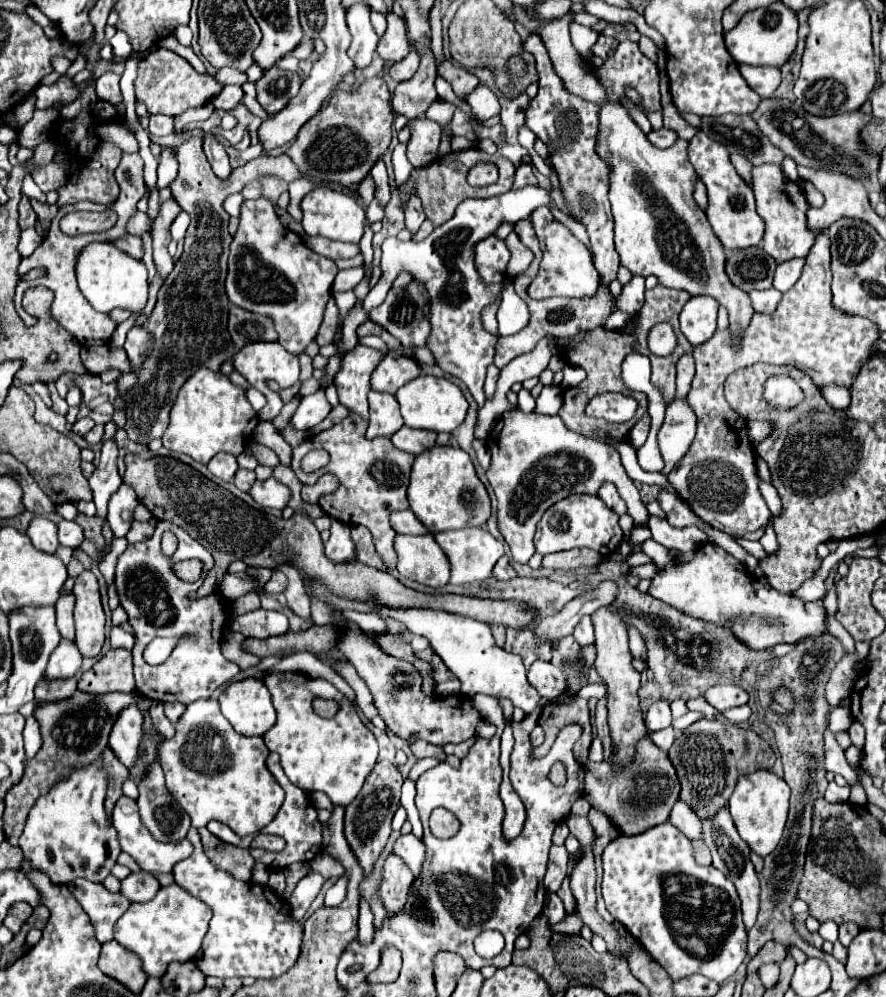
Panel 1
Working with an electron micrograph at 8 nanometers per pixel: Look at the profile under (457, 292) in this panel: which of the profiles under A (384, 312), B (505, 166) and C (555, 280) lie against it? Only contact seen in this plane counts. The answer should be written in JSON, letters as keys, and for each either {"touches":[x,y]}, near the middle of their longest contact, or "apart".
{"A":{"touches":[430,308]},"B":{"touches":[472,197]},"C":{"touches":[538,208]}}

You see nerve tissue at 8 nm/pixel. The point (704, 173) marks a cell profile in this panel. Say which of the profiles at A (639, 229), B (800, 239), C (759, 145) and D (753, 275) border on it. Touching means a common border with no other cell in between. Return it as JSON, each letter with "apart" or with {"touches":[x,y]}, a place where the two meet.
{"A":{"touches":[714,232]},"B":{"touches":[755,203]},"C":{"touches":[715,141]},"D":{"touches":[743,248]}}

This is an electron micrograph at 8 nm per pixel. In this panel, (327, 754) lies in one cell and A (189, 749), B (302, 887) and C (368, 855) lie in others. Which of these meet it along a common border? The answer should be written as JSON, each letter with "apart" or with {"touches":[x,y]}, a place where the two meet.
{"A":{"touches":[266,744]},"B":"apart","C":{"touches":[362,786]}}

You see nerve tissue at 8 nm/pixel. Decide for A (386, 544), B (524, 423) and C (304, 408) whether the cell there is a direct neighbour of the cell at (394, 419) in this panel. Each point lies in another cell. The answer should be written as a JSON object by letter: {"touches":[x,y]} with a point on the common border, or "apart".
{"A":{"touches":[375,437]},"B":"apart","C":"apart"}

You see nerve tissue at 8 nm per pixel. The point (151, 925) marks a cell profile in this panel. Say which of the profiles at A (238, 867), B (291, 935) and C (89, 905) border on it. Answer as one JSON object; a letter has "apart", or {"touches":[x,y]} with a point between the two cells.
{"A":"apart","B":{"touches":[206,905]},"C":{"touches":[118,919]}}

